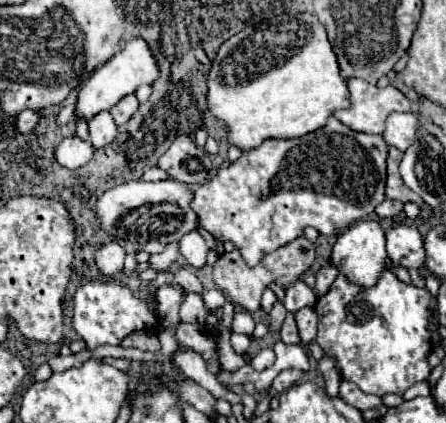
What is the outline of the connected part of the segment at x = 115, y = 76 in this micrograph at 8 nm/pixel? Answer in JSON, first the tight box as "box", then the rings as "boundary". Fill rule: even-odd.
{"box":[76,39,160,121],"boundary":[[[130,39],[128,45],[114,57],[110,59],[104,67],[96,69],[80,87],[78,91],[78,101],[76,101],[76,117],[82,121],[90,121],[94,115],[98,115],[100,111],[110,111],[120,99],[124,99],[126,95],[134,93],[140,85],[144,83],[152,83],[156,81],[160,75],[160,69],[156,65],[156,59],[152,57],[148,43],[144,39]]]}

